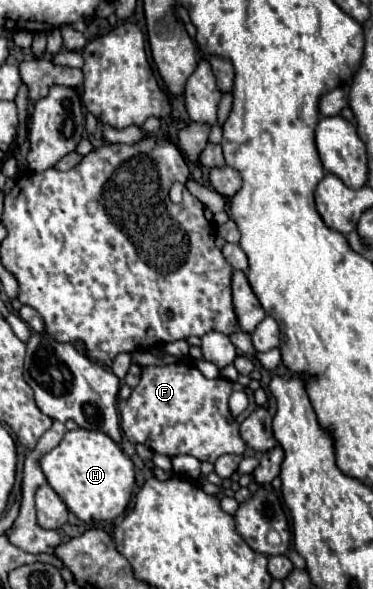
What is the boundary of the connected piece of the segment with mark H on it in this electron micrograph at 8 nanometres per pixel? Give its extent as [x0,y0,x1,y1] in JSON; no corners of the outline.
[41,428,135,522]

